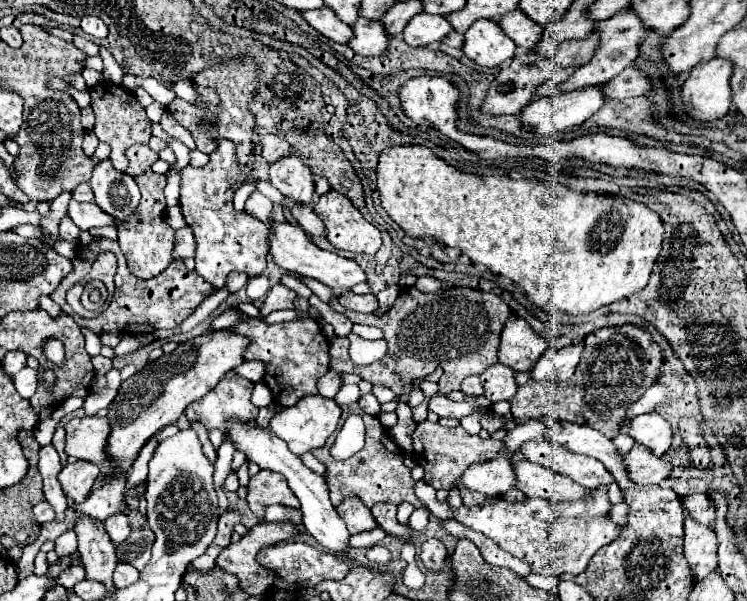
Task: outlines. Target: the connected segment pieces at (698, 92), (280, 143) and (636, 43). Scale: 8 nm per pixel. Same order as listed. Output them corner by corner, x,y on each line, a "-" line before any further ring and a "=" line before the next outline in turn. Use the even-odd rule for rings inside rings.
713,58
697,64
681,86
685,112
697,120
723,118
731,108
731,62
=
263,136
261,138
261,144
263,144
263,158
271,164
275,160
279,160
281,156
287,156
291,152
291,146
287,144
287,140
283,140
283,136
=
631,8
619,12
603,22
595,22
595,30
601,32
601,46
597,48
597,54
593,56
593,60
587,62
585,66
581,66
569,80
561,82
561,84
549,84
549,82
543,84
537,90
539,96
557,96
559,92
567,92
567,90
607,84
607,80
611,80
613,76
617,76
619,72
623,72
627,66
631,66
637,60
641,40
647,34
647,28
643,28
643,22
639,20
639,16
635,16
635,12
631,12

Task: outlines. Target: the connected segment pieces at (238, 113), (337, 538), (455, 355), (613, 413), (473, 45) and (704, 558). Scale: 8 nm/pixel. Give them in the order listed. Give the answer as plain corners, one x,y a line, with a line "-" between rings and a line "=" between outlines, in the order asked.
239,56
239,58
223,58
215,68
205,68
201,72
197,72
193,76
193,88
205,103
205,107
200,108
182,100
175,98
167,110
173,114
173,118
185,126
195,142
197,142
197,150
211,154
217,148
217,140
207,133
197,130
197,120
205,118
205,120
215,120
219,124
219,136
235,142
237,146
237,158
241,164
249,162
251,154
253,154
253,132
255,132
255,114
249,110
249,104
253,100
257,100
261,82
259,82
259,68
255,68
255,60
251,60
251,56
=
229,420
229,426
227,426
227,436
235,442
237,450
245,452
247,458
251,462
255,462
259,468
263,470
271,470
271,472
279,472
287,478
291,490
295,492
295,496
299,498
301,502
301,512
303,512
303,526
305,530
321,544
325,546
327,550
335,552
335,554
345,554
349,550
347,546
347,538
349,538
349,532
345,528
345,522
341,520
341,516
337,514
335,506
331,504
329,500
329,488
327,488
327,482
325,478
321,478
319,474
311,472
299,456
295,456
293,452
289,452
287,444
283,440
279,440
271,430
263,430
259,426
249,426
245,422
237,422
237,420
=
415,286
405,288
395,300
393,308
380,317
372,313
345,310
337,302
337,296
331,298
329,306
335,312
345,312
352,323
381,328
389,346
387,354
381,360
369,366
355,366
348,357
348,338
334,338
330,341
330,368
335,372
359,374
371,384
385,384
395,394
407,394
411,390
411,384
401,384
401,380
413,382
431,374
435,368
443,368
439,394
459,390
459,384
471,374
483,374
499,358
501,330
511,316
511,308
497,294
455,286
443,288
439,294
423,294
=
627,324
621,328
601,328
585,338
585,350
571,380
565,380
563,384
539,384
535,380
529,380
527,384
519,386
517,394
509,400
511,412
517,420
525,420
525,418
529,420
539,416
555,416
559,420
571,420
583,426
591,426
607,438
615,438
619,434
619,424
623,422
627,408
635,400
639,400
645,394
645,390
657,380
661,364
663,364
661,348
653,342
651,334
645,328
635,324
=
477,20
465,32
465,54
481,66
501,66
517,54
517,46
509,36
503,36
503,28
495,20
=
691,516
685,518
685,558
693,570
693,578
701,580
717,568
717,546
719,540
715,532

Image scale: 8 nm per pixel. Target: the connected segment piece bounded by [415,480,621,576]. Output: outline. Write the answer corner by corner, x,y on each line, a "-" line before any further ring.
423,480
415,482
415,494
431,510
433,516
455,518
457,522
489,536
503,550
529,562
535,574
581,574
587,568
589,558
595,556
601,546
613,542
621,532
621,526
615,524
609,514
611,502
607,500
607,488
599,488
595,494
575,502
527,498
517,504
507,504
503,498
495,498
493,504
473,508
461,506
457,512
451,512
447,502
437,502
435,490

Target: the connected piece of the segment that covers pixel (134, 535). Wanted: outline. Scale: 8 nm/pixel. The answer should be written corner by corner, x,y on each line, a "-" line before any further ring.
145,526
141,532
131,532
129,538
115,548
119,562
129,562
137,570
143,570
145,564
151,558
151,544
153,544
153,532

